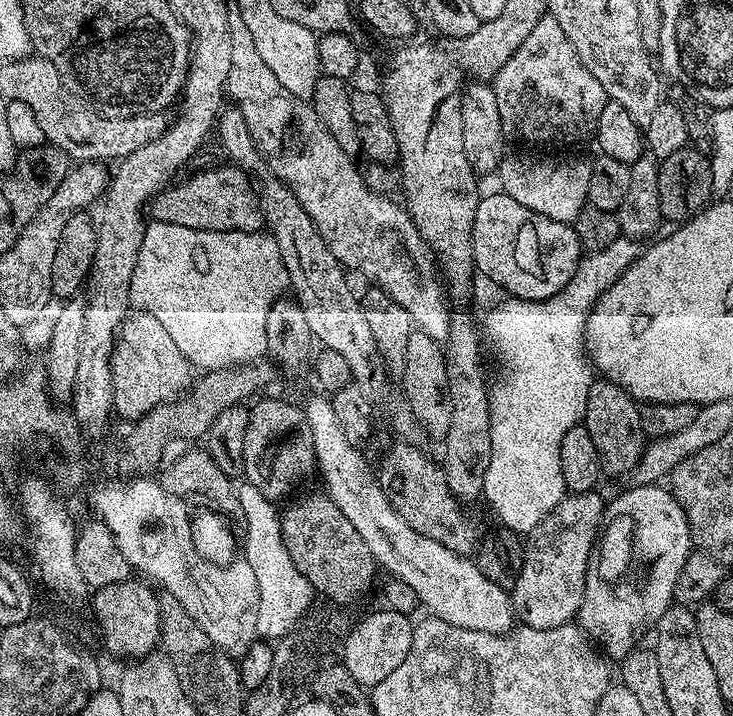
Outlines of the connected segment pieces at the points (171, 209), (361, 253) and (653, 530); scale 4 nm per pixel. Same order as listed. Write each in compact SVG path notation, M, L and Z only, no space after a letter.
M240 167L210 168L207 172L192 172L189 177L169 184L152 199L152 220L207 232L258 232L265 227L257 189L251 184L249 173Z
M232 10L228 14L230 26L230 74L226 81L226 92L231 103L240 109L257 150L266 161L267 171L275 176L296 195L302 209L310 216L318 233L325 239L326 246L334 254L345 269L353 268L361 272L375 287L381 288L406 314L410 314L413 325L425 332L430 338L444 342L452 328L453 313L448 312L449 297L438 271L436 257L433 256L428 243L418 234L418 226L410 218L403 203L387 200L387 195L369 188L363 175L356 173L353 157L348 156L338 146L329 130L319 121L318 114L311 103L286 90L278 78L270 71L270 66L262 62L262 54L258 54L258 46L254 46L254 38L250 30L246 30L246 22L242 22L240 13Z
M659 483L636 484L631 487L621 496L607 501L596 537L594 555L586 570L586 590L578 613L578 624L583 628L584 635L602 649L605 657L616 662L629 656L639 645L636 643L647 632L649 635L650 630L655 629L662 614L666 614L666 610L673 607L672 591L693 547L692 537L688 534L686 514L667 487Z

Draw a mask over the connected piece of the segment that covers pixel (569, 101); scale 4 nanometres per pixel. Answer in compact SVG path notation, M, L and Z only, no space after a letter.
M545 14L538 26L530 33L526 42L514 50L514 54L494 77L494 87L498 98L498 114L502 118L502 126L509 137L517 136L528 144L548 144L551 140L580 140L583 136L593 135L598 118L608 104L606 90L602 90L602 82L586 70L586 66L578 58L574 46L570 46L570 38L562 34L562 26L553 16Z

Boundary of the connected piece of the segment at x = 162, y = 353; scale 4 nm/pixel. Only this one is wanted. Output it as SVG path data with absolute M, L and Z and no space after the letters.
M139 310L129 311L120 324L110 358L115 415L129 422L141 420L154 406L181 395L186 386L193 383L192 372L193 365L189 364L182 350L178 350L174 338L170 338L170 330L166 330L156 316Z

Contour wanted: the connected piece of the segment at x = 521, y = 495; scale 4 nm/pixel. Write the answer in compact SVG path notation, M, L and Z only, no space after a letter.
M621 238L610 242L606 250L587 253L581 259L574 278L566 282L558 294L548 300L504 298L497 308L488 312L488 332L500 359L500 377L490 390L492 421L490 422L490 470L486 470L483 499L488 500L494 515L503 527L512 532L530 534L543 522L546 514L558 506L566 495L560 451L566 430L581 423L586 414L586 394L594 379L594 369L584 351L584 327L596 299L612 285L638 255L635 240Z

